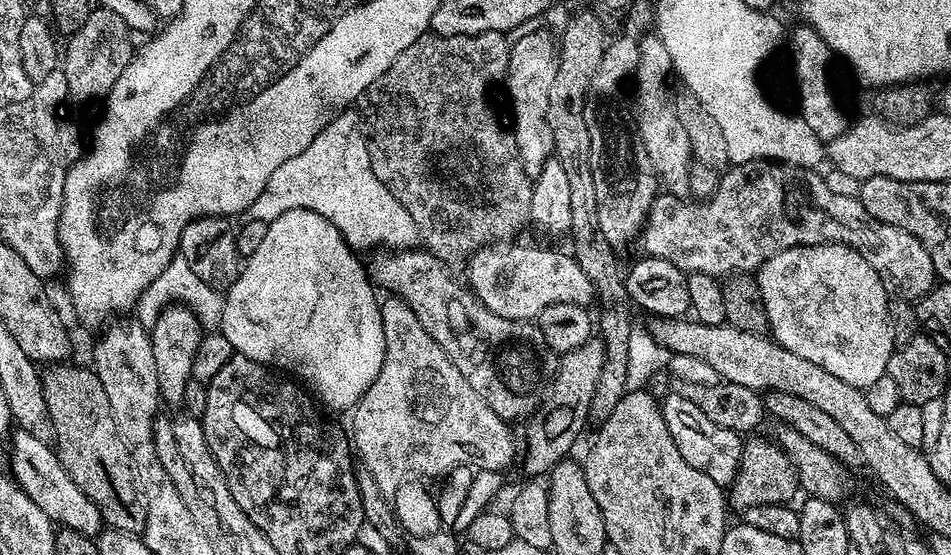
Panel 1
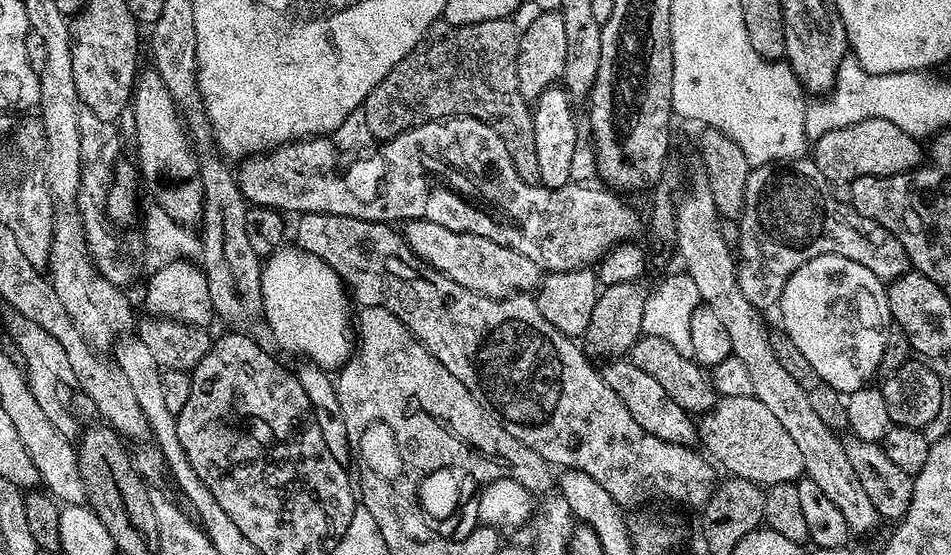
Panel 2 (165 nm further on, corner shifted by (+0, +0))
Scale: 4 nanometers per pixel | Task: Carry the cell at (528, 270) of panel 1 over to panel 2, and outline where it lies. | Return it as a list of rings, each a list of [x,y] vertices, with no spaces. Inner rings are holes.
[[[429,220],[405,223],[402,235],[404,243],[419,260],[446,274],[446,278],[458,282],[458,286],[466,286],[466,290],[474,290],[495,300],[531,293],[542,279],[542,269],[530,262],[526,254],[522,254],[516,248],[502,246],[498,241],[485,236],[446,230],[446,226],[438,226],[438,222]]]

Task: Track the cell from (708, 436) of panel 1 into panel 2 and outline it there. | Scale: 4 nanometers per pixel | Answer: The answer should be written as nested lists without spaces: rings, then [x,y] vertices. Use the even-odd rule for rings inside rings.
[[[612,358],[605,364],[608,365],[602,368],[602,375],[606,386],[610,386],[610,390],[614,390],[618,398],[622,398],[626,410],[630,410],[634,422],[638,422],[642,430],[671,444],[692,446],[697,443],[697,421],[682,406],[678,406],[678,402],[674,402],[674,398],[670,398],[670,394],[662,390],[661,384],[650,378],[650,374],[638,370],[638,366],[634,366],[628,358]]]

